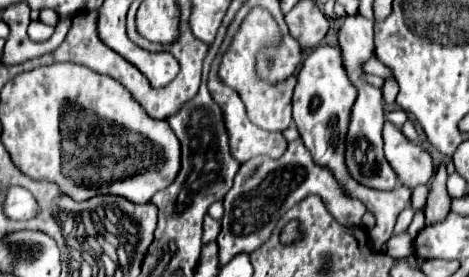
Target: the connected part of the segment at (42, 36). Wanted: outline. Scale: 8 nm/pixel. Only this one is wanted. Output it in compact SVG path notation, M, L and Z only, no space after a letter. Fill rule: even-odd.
M32 21L28 27L28 35L32 41L46 41L52 33L54 33L54 29L44 25L42 21Z

